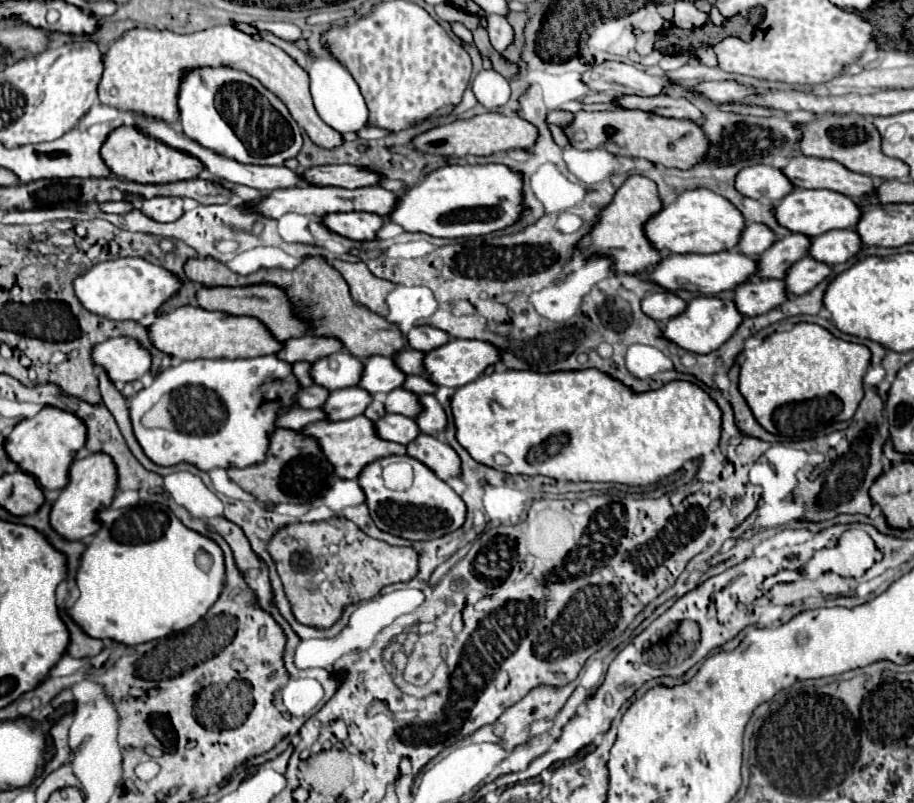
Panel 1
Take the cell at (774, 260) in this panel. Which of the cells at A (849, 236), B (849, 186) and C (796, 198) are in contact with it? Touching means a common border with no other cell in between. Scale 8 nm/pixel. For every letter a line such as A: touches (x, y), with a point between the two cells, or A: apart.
A: touches (808, 245)
B: apart
C: touches (800, 234)

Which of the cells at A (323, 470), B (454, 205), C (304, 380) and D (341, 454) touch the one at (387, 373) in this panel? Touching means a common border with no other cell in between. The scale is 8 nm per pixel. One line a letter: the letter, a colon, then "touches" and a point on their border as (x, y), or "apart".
A: apart
B: apart
C: apart
D: apart

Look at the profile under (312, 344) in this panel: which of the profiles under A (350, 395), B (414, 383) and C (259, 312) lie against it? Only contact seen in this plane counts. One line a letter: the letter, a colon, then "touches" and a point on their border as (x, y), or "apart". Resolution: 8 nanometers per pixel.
A: apart
B: apart
C: touches (294, 337)

